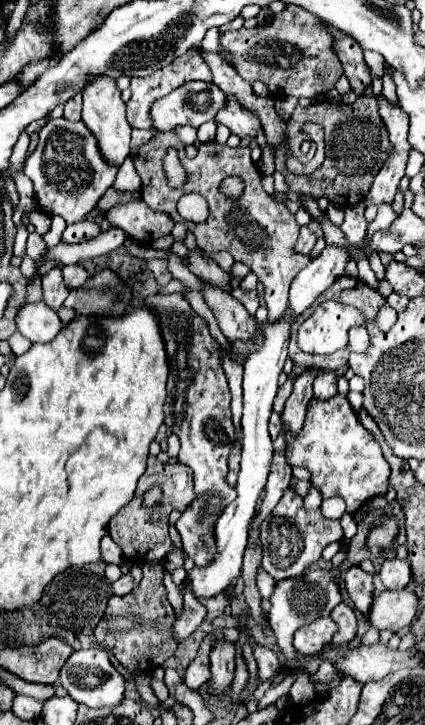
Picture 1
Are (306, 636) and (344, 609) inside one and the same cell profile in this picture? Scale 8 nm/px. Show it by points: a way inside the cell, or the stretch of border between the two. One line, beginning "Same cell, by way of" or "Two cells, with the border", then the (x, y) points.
Two cells, with the border (330, 616), (331, 619), (335, 621), (338, 627), (338, 631), (335, 633), (332, 642)

